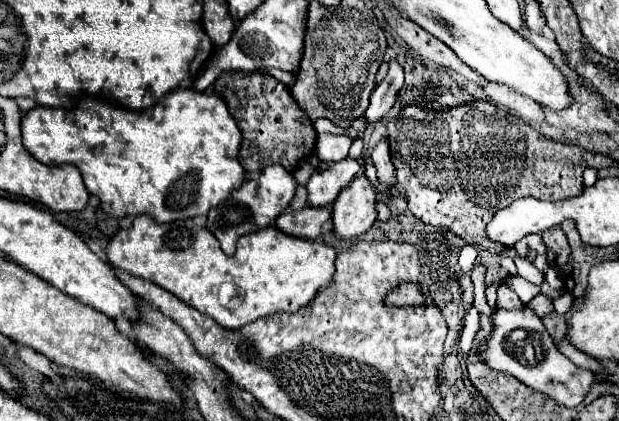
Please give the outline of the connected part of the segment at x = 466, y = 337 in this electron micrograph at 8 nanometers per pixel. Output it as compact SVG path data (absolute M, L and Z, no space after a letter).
M471 307L469 313L463 317L463 325L461 325L459 347L463 349L463 353L471 353L477 331L479 331L479 311L475 307Z

